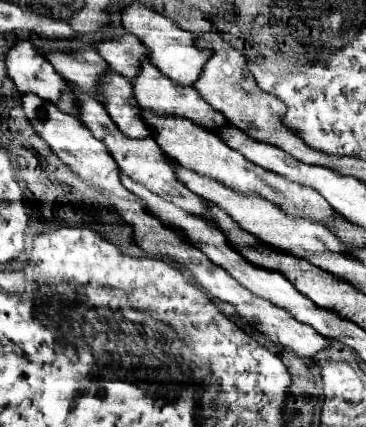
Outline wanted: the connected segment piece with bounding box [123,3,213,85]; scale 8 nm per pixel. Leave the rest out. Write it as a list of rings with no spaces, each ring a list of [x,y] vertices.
[[[133,3],[123,11],[123,27],[129,33],[135,33],[143,41],[143,45],[149,49],[153,65],[157,65],[157,69],[161,69],[161,73],[165,73],[171,81],[177,81],[181,85],[193,85],[199,79],[205,67],[205,61],[209,61],[209,57],[213,55],[209,49],[199,49],[195,45],[195,39],[197,39],[195,33],[183,31],[171,19],[139,3]]]

